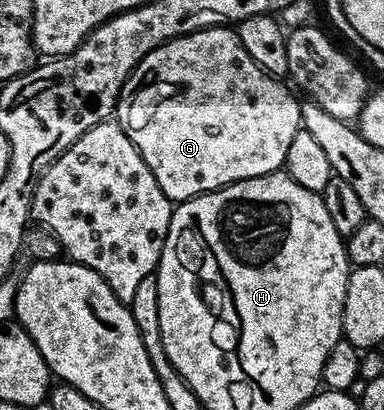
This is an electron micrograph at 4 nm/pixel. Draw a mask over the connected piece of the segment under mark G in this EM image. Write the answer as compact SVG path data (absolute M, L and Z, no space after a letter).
M211 26L193 34L178 36L150 51L132 69L132 75L120 89L120 99L116 101L114 118L126 132L126 136L134 144L134 148L138 148L142 160L146 160L150 172L154 172L154 180L158 180L158 188L162 188L162 192L166 192L166 196L172 199L173 203L179 204L190 198L197 198L200 194L209 194L211 190L221 190L223 186L228 186L232 182L241 182L263 174L275 174L283 167L286 151L290 148L290 140L294 140L294 136L302 129L300 102L298 98L295 98L297 95L291 89L288 91L283 86L284 84L281 79L272 77L262 68L258 68L258 64L254 64L254 60L250 60L250 55L246 52L246 48L242 48L235 29L228 26Z

